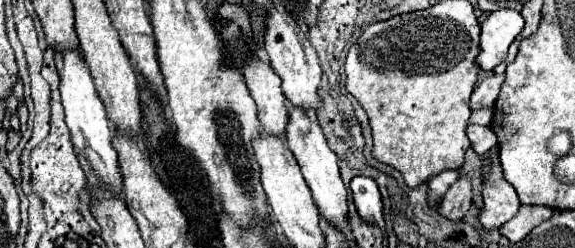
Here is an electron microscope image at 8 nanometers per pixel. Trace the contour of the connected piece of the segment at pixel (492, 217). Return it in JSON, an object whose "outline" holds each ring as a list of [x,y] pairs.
{"outline":[[[492,148],[490,154],[494,156],[492,160],[492,174],[484,182],[484,206],[478,212],[478,220],[486,230],[500,228],[504,222],[514,218],[520,208],[520,200],[516,190],[502,178],[500,170],[500,160],[498,160],[498,148]]]}

